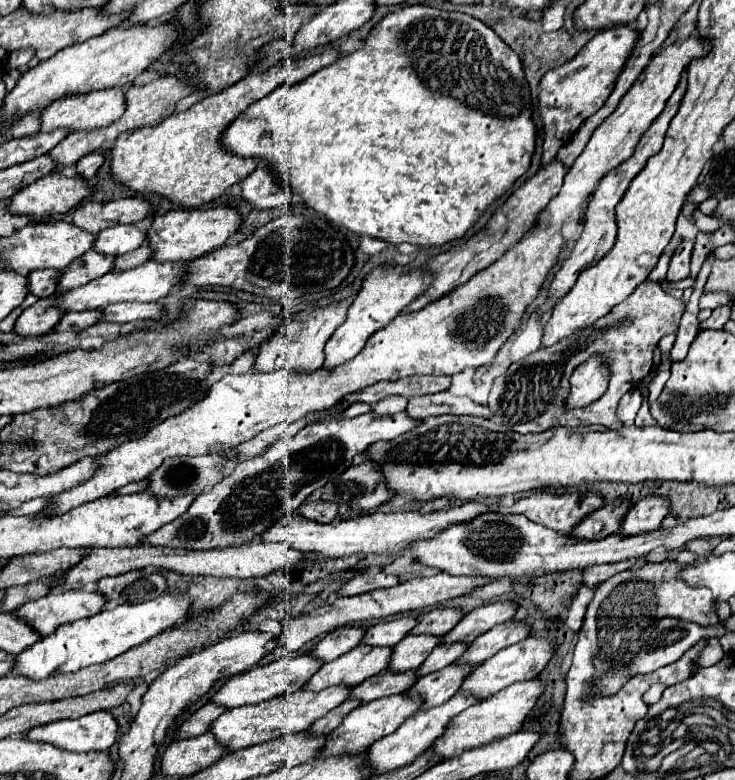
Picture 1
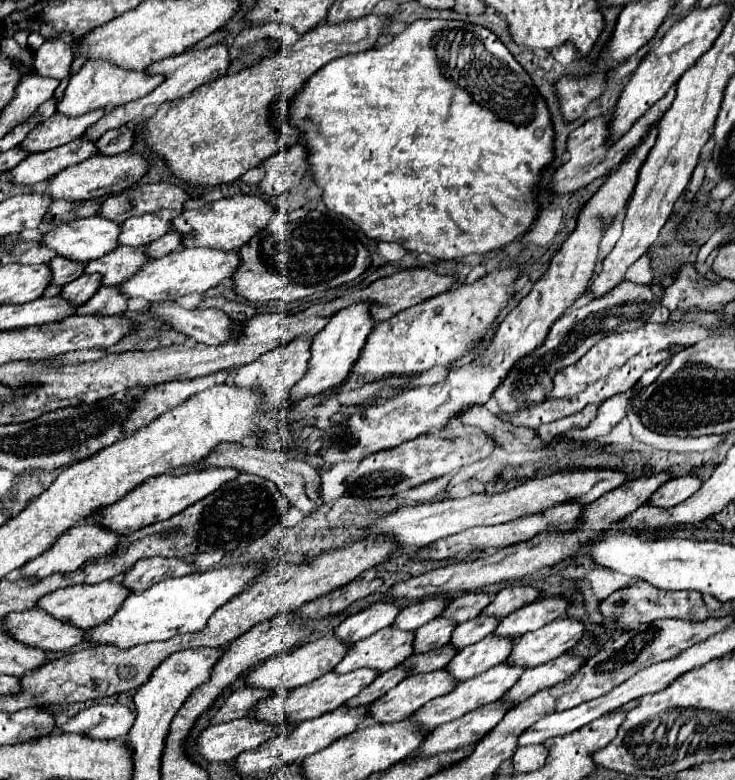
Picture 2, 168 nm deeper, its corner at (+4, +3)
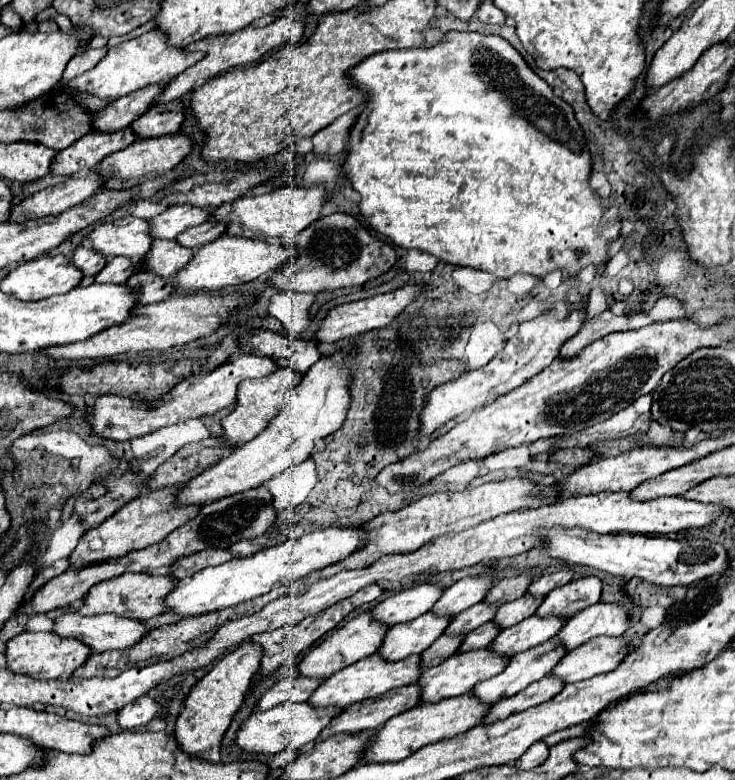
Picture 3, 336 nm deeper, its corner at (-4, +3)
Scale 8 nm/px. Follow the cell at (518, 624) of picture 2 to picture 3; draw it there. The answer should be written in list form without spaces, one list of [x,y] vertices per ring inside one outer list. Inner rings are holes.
[[[581,577],[563,587],[553,589],[543,605],[537,609],[537,615],[559,615],[573,617],[577,611],[599,603],[603,583],[599,577]]]

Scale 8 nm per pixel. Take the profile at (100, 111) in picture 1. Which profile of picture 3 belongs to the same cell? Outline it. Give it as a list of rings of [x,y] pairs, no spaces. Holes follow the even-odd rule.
[[[153,29],[149,33],[143,33],[137,39],[123,41],[121,45],[111,47],[109,53],[97,63],[97,67],[75,77],[73,81],[69,81],[65,85],[71,85],[73,89],[85,91],[85,93],[95,95],[95,97],[117,99],[117,97],[129,95],[129,93],[141,89],[141,87],[147,87],[147,85],[153,85],[153,83],[171,81],[173,77],[177,77],[179,73],[183,73],[185,69],[189,69],[197,61],[201,61],[203,57],[205,57],[205,53],[201,53],[201,51],[189,53],[185,49],[169,45],[167,33],[161,33],[161,29]]]

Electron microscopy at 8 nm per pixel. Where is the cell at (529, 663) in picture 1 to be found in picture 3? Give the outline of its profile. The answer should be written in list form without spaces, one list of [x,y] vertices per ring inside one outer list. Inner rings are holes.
[[[597,603],[577,615],[573,615],[567,625],[559,631],[557,639],[565,643],[567,651],[587,643],[589,639],[609,635],[619,637],[627,631],[631,621],[631,611],[619,603]]]

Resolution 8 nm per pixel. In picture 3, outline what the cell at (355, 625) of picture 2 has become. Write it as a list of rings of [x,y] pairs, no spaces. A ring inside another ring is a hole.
[[[423,583],[423,585],[411,587],[411,589],[399,591],[399,593],[387,597],[385,601],[381,601],[373,609],[373,615],[375,615],[375,619],[385,621],[389,625],[413,621],[419,615],[431,611],[431,607],[439,601],[443,591],[445,591],[445,587],[439,583]]]

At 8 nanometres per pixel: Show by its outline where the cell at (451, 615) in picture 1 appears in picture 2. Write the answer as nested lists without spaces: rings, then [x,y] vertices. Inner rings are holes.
[[[479,591],[479,595],[477,595],[477,593],[475,593],[475,595],[471,595],[471,593],[467,595],[467,593],[465,593],[465,595],[449,601],[449,605],[441,611],[439,617],[447,617],[447,619],[455,621],[457,625],[459,625],[459,623],[465,623],[465,621],[477,617],[477,615],[481,613],[481,609],[483,609],[491,599],[493,599],[493,595],[487,595],[487,593],[481,593],[481,591]]]

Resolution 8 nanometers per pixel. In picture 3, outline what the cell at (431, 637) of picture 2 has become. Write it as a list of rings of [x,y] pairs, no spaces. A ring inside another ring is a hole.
[[[477,603],[473,607],[469,607],[467,611],[455,615],[455,619],[451,621],[451,625],[447,627],[445,633],[461,633],[467,635],[473,629],[477,629],[479,625],[487,623],[493,619],[493,615],[497,613],[499,605],[491,605],[491,603]]]

